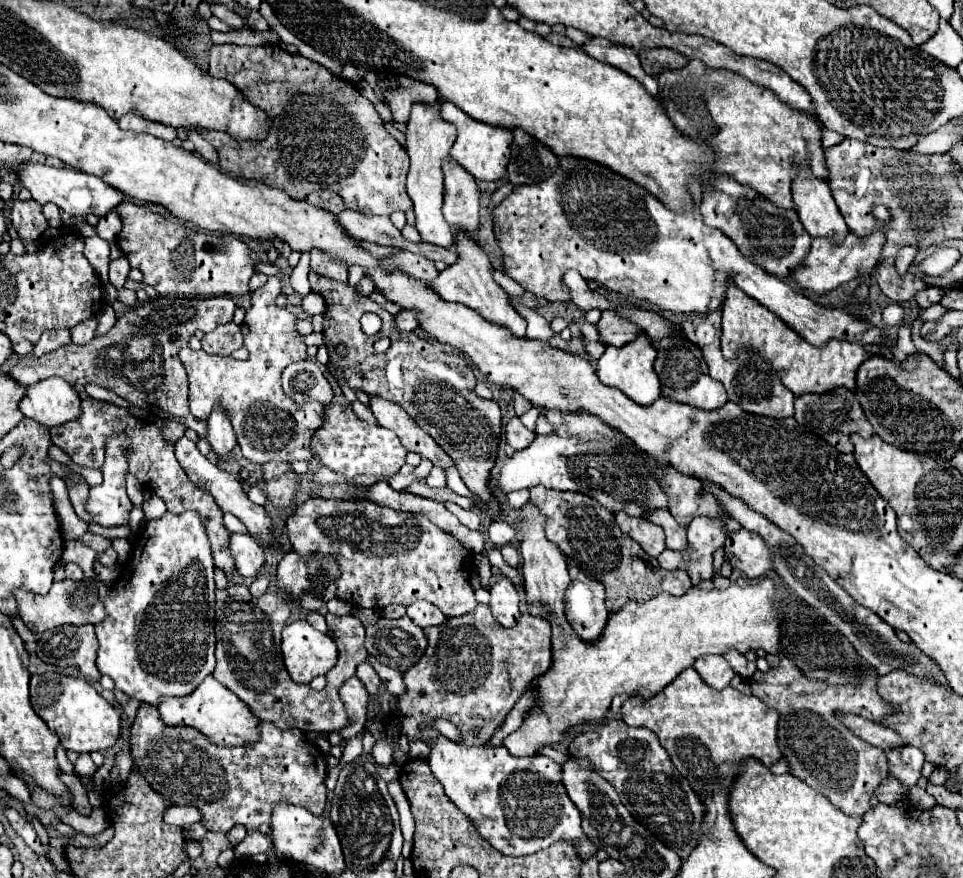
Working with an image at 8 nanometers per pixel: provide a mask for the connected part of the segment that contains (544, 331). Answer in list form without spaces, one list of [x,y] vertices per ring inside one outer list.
[[[513,303],[513,307],[517,309],[519,315],[523,315],[527,319],[527,323],[529,323],[527,325],[527,337],[529,339],[539,339],[539,341],[549,341],[551,339],[553,331],[551,331],[549,323],[535,309],[527,309],[527,307],[515,305],[515,303]]]

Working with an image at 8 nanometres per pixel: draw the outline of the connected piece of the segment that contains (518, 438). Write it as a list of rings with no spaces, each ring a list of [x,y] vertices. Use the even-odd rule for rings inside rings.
[[[513,417],[513,419],[507,423],[505,431],[507,431],[507,443],[509,443],[515,451],[525,449],[525,447],[535,439],[535,433],[529,431],[527,427],[523,427],[523,423],[519,421],[519,417]]]

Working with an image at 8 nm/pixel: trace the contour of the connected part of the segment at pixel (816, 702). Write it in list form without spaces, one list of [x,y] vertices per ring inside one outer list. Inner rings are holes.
[[[783,659],[777,669],[769,669],[767,673],[757,671],[749,679],[751,693],[779,713],[777,745],[789,763],[789,773],[805,781],[809,787],[815,787],[849,817],[863,817],[863,813],[871,809],[875,789],[889,775],[885,753],[855,737],[835,717],[835,713],[841,711],[859,715],[863,719],[881,721],[893,711],[879,697],[875,687],[877,677],[871,675],[871,671],[873,669],[867,667],[861,685],[827,685],[827,693],[823,691],[827,681],[805,677],[789,659]]]

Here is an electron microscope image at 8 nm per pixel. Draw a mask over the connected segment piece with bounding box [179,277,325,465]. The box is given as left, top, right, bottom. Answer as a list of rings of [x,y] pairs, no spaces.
[[[269,277],[267,285],[251,293],[251,309],[245,313],[240,325],[249,351],[247,361],[235,361],[233,357],[209,355],[203,349],[193,351],[189,347],[179,351],[179,359],[189,375],[189,405],[197,419],[207,419],[215,405],[223,405],[229,411],[237,443],[243,455],[251,463],[269,461],[313,461],[311,437],[315,429],[323,425],[321,403],[295,403],[281,389],[281,373],[293,361],[307,359],[307,347],[295,331],[297,317],[287,309],[275,305],[275,297],[281,293],[281,281]]]

